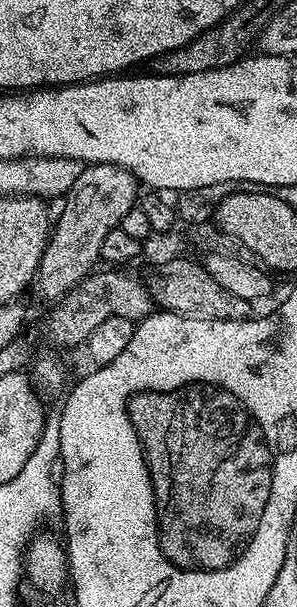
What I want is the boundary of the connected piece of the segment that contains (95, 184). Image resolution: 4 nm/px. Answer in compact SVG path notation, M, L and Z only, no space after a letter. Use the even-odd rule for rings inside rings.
M91 164L83 167L80 178L76 178L76 182L64 197L66 205L53 221L50 242L46 246L46 253L40 258L36 288L39 288L50 302L61 300L78 287L78 283L85 276L95 271L104 237L113 228L121 225L128 210L136 207L137 200L134 199L137 198L138 191L140 185L134 175L120 166Z

